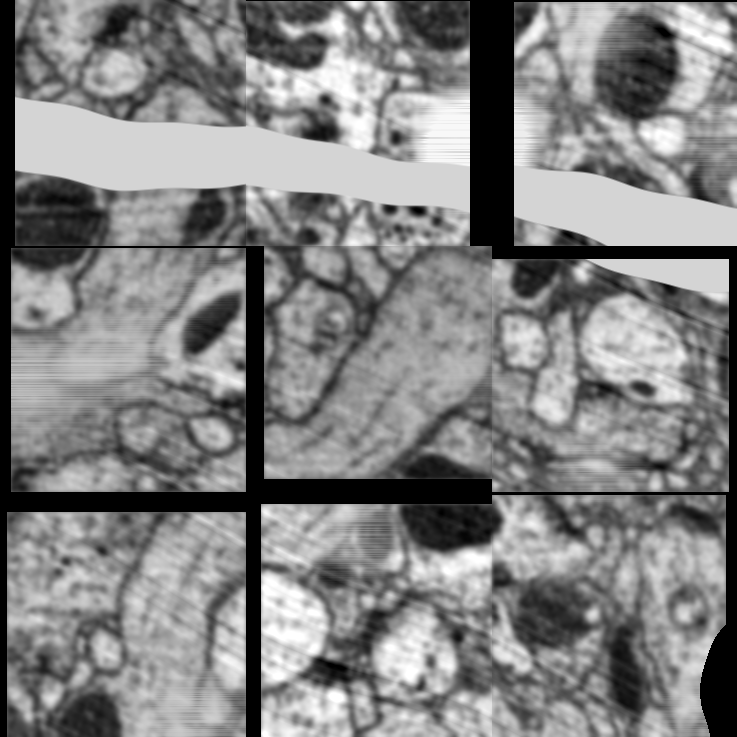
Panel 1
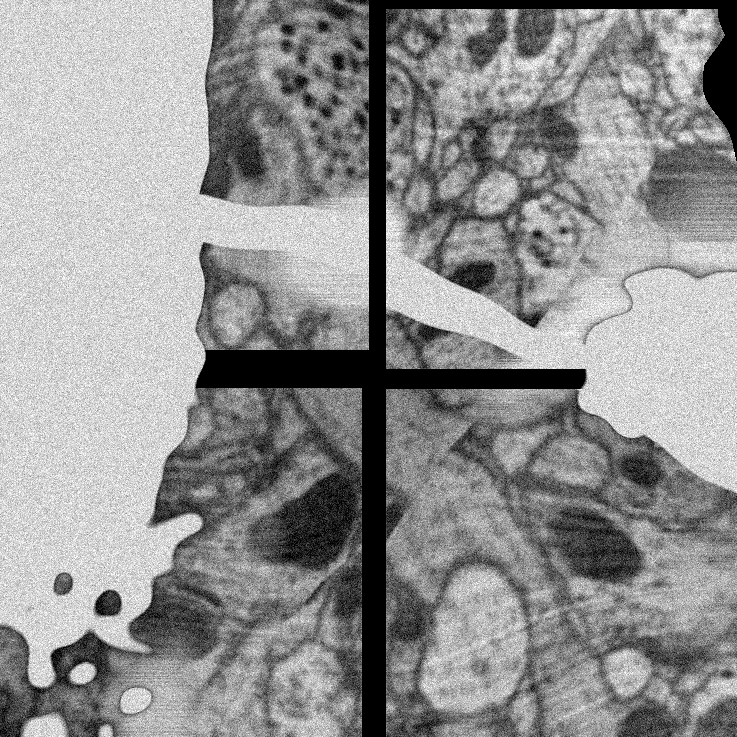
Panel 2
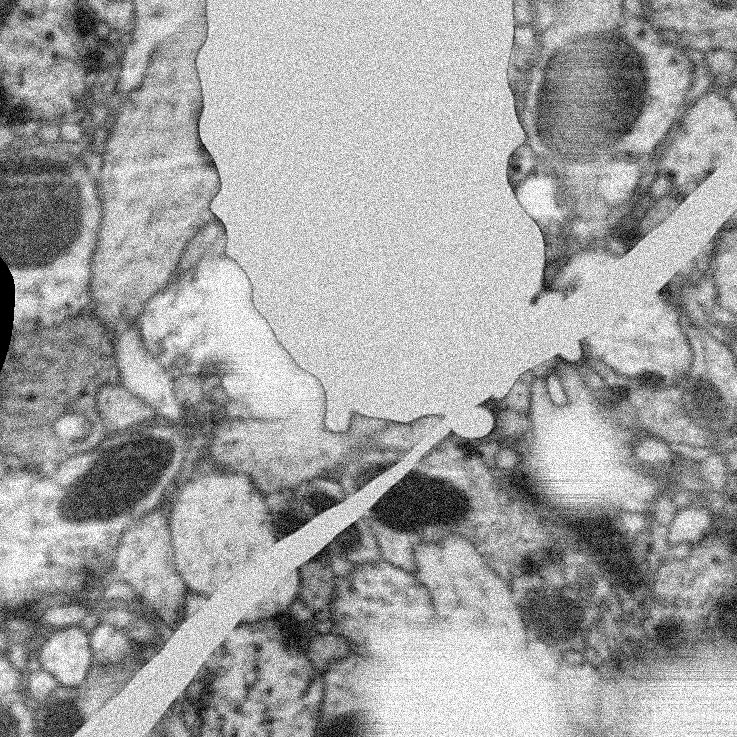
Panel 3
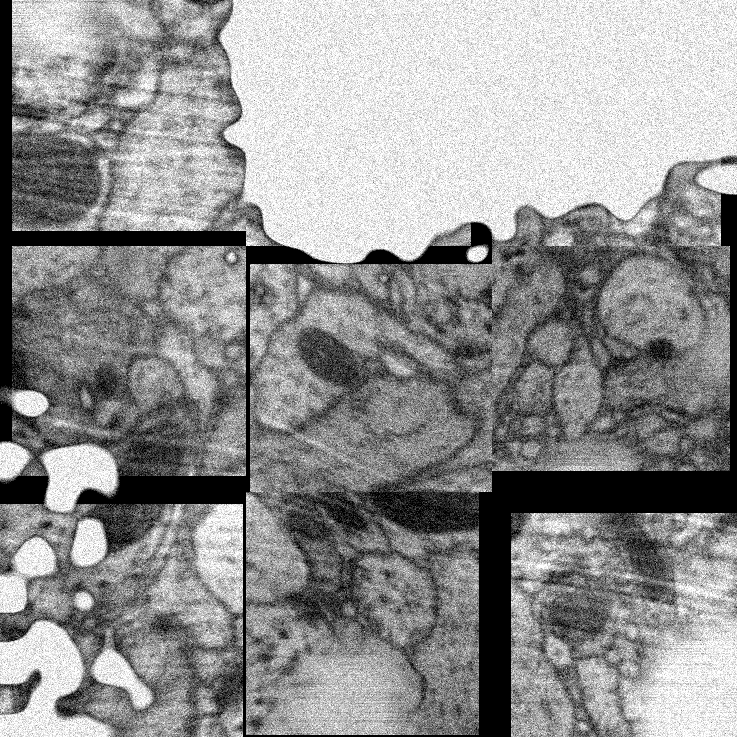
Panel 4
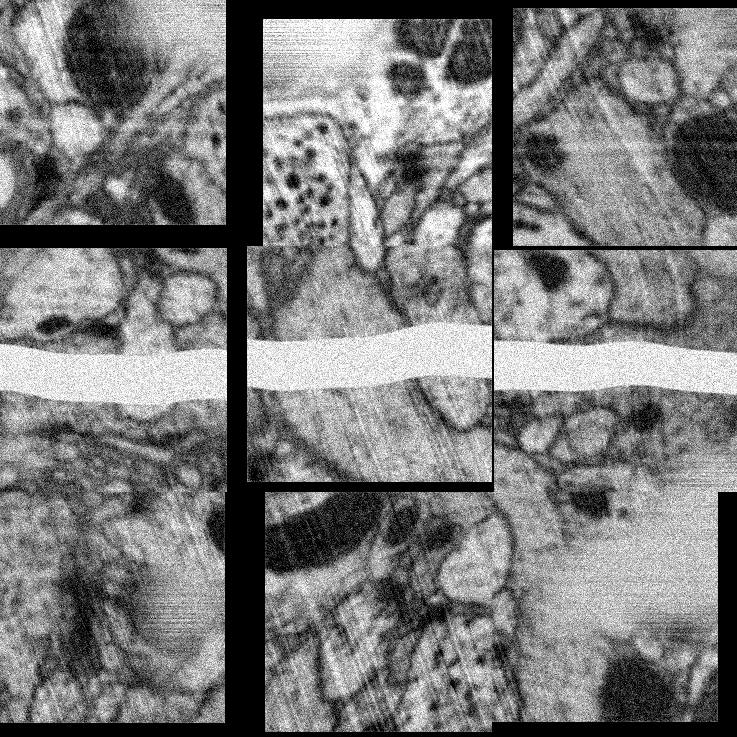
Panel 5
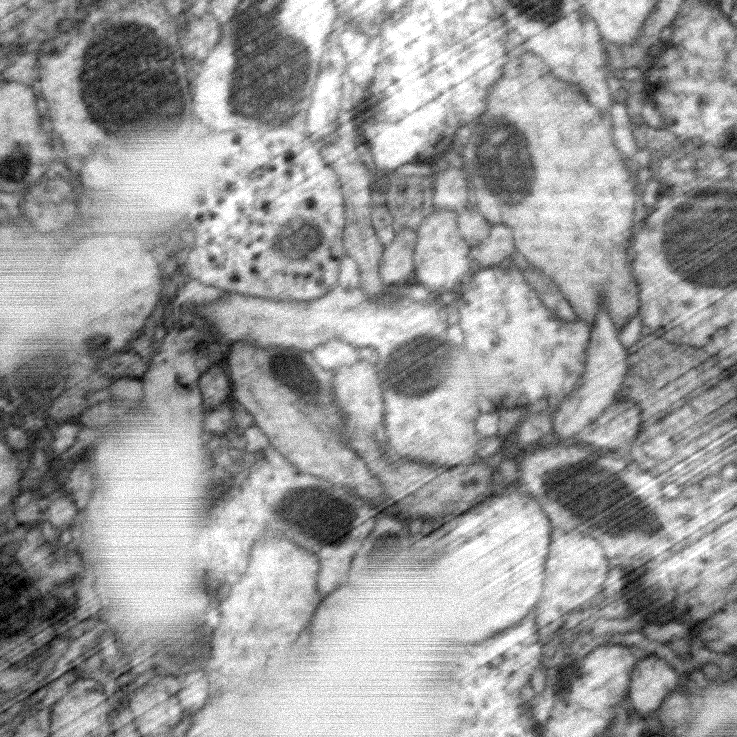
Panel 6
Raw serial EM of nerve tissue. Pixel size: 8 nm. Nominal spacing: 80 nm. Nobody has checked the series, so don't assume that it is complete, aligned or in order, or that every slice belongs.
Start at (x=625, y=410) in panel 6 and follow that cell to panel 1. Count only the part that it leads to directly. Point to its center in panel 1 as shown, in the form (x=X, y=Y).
(x=160, y=433)

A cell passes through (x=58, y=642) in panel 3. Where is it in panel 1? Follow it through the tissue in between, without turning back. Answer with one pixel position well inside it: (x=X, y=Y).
(x=106, y=652)

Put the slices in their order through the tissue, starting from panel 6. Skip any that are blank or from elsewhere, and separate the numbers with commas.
6, 3, 4, 2, 5, 1

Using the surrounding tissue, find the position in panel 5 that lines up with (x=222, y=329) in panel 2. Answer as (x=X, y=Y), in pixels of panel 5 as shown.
(x=169, y=314)

